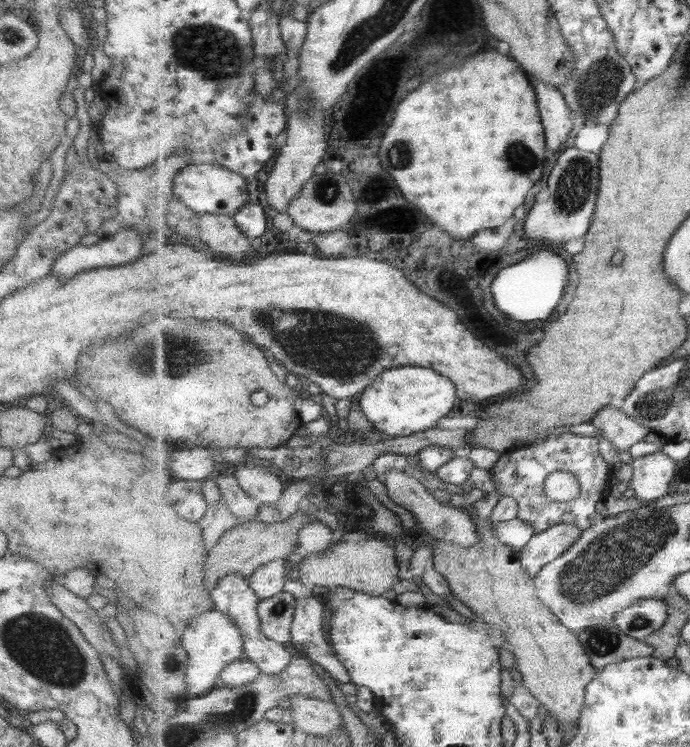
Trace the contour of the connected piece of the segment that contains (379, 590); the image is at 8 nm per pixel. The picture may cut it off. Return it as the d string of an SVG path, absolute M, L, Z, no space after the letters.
M369 530L346 532L322 555L306 554L300 562L300 582L306 586L347 587L359 592L383 595L399 582L399 566L393 544L379 540L379 535Z

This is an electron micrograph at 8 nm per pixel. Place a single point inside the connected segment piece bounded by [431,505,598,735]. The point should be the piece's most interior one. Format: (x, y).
(489, 578)

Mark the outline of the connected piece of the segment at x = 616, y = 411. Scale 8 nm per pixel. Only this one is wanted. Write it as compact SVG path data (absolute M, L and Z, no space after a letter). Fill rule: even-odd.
M613 399L595 414L592 423L597 427L600 435L617 450L627 452L631 450L633 444L644 440L652 430L625 414L620 409L623 403L624 399Z

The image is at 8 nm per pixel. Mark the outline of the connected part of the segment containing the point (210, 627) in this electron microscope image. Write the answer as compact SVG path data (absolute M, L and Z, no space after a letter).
M216 608L198 614L189 625L182 628L178 637L189 657L187 692L179 698L181 701L203 697L214 691L218 685L219 675L231 663L242 660L245 654L244 640L236 622Z

